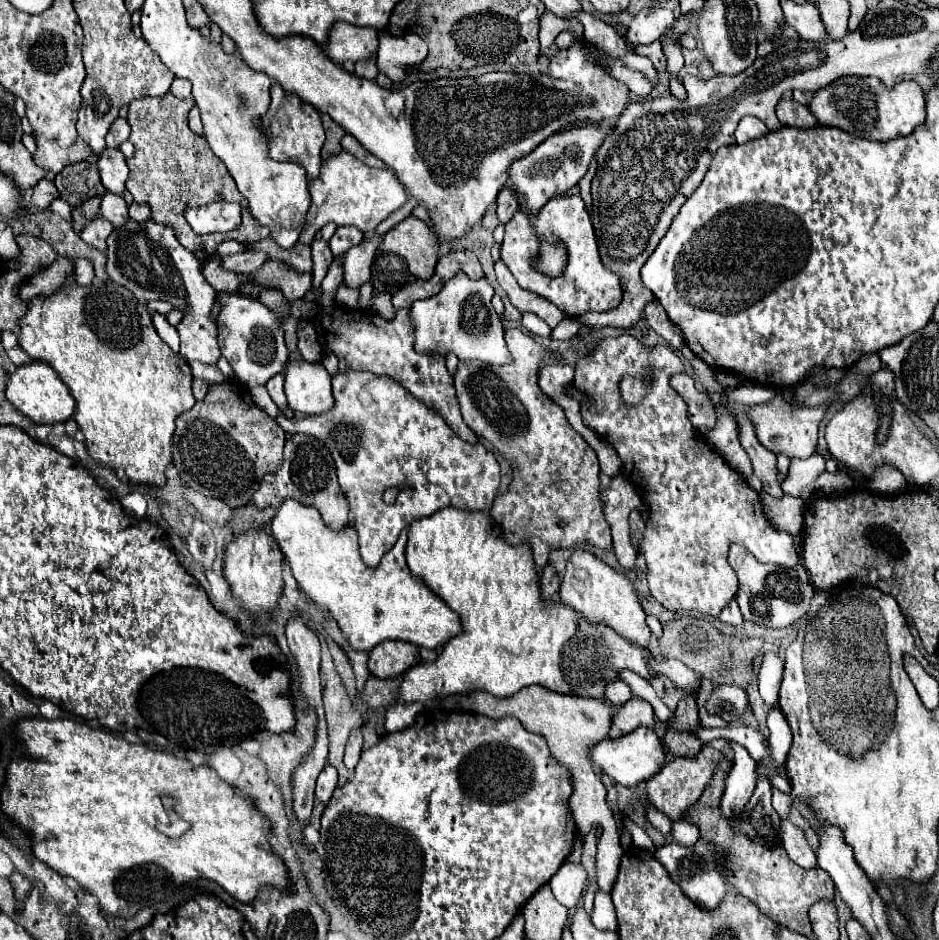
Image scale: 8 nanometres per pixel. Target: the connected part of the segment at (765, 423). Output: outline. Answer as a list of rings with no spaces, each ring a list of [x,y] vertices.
[[[774,396],[770,402],[748,406],[746,414],[754,422],[754,430],[758,440],[768,446],[772,452],[784,452],[790,458],[810,458],[816,450],[816,440],[818,440],[818,424],[824,418],[828,410],[828,404],[808,408],[808,406],[794,406],[790,400],[784,396]]]

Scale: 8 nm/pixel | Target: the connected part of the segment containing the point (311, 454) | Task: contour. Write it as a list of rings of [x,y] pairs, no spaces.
[[[306,434],[290,436],[284,446],[284,458],[280,470],[266,474],[262,478],[262,484],[254,492],[252,500],[258,508],[266,508],[266,506],[278,506],[284,498],[296,498],[302,504],[312,504],[314,508],[320,510],[324,522],[334,530],[340,530],[348,524],[348,500],[344,498],[344,494],[340,494],[336,464],[332,462],[330,450],[318,438]]]

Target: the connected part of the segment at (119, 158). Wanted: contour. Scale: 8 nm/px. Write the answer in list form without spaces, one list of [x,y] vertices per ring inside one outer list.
[[[104,148],[104,154],[100,154],[96,164],[100,168],[100,178],[102,178],[102,184],[106,186],[106,190],[112,194],[122,194],[126,188],[124,184],[128,180],[128,166],[126,166],[126,158],[124,158],[122,150]]]

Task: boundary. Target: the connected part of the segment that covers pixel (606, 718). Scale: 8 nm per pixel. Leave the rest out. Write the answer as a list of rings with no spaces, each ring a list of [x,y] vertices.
[[[526,686],[524,690],[508,696],[508,698],[496,698],[488,692],[468,692],[464,696],[448,696],[444,700],[440,700],[440,704],[444,708],[462,708],[462,710],[470,710],[470,712],[480,712],[486,714],[490,718],[504,718],[504,716],[514,716],[520,720],[520,724],[536,734],[542,734],[548,742],[548,748],[552,752],[552,756],[570,766],[572,770],[572,780],[574,780],[574,794],[570,798],[570,808],[578,826],[578,833],[584,837],[589,833],[591,827],[602,826],[602,836],[598,840],[598,854],[596,854],[596,882],[598,888],[602,892],[610,892],[616,876],[618,876],[618,868],[620,868],[620,858],[624,854],[622,846],[620,846],[620,836],[616,832],[616,820],[612,816],[612,810],[606,804],[606,788],[600,782],[598,774],[592,768],[592,762],[588,758],[588,750],[608,738],[608,730],[612,724],[612,704],[610,702],[602,702],[602,700],[594,700],[594,698],[582,698],[582,696],[568,696],[568,694],[556,694],[550,690],[544,690],[542,686]]]

